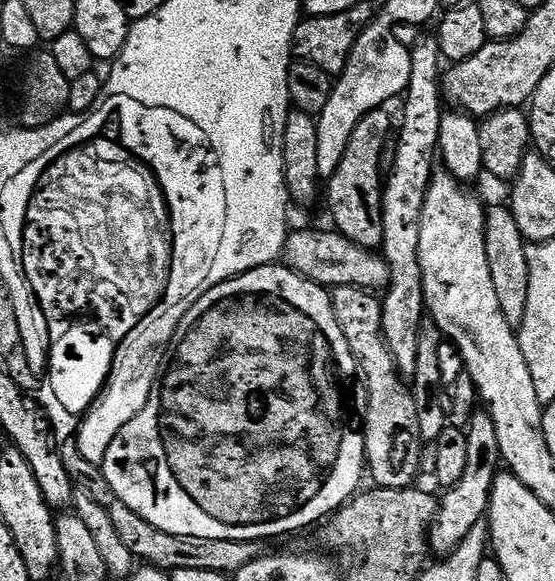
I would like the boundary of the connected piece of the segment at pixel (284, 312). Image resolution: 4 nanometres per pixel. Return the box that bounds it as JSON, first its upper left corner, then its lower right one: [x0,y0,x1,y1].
[101,264,365,541]

